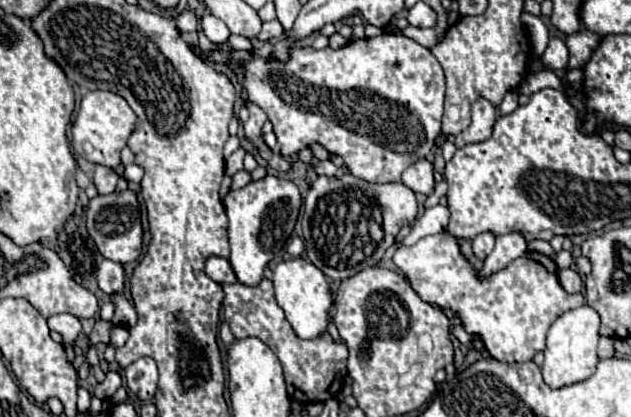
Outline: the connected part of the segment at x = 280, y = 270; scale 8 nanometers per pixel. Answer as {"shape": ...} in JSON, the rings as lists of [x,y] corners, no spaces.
{"shape":[[[290,259],[282,261],[274,269],[274,291],[276,301],[284,309],[286,319],[290,321],[294,333],[300,339],[316,339],[324,333],[328,333],[328,321],[330,321],[330,307],[332,307],[332,291],[328,277],[310,261],[306,259]]]}

